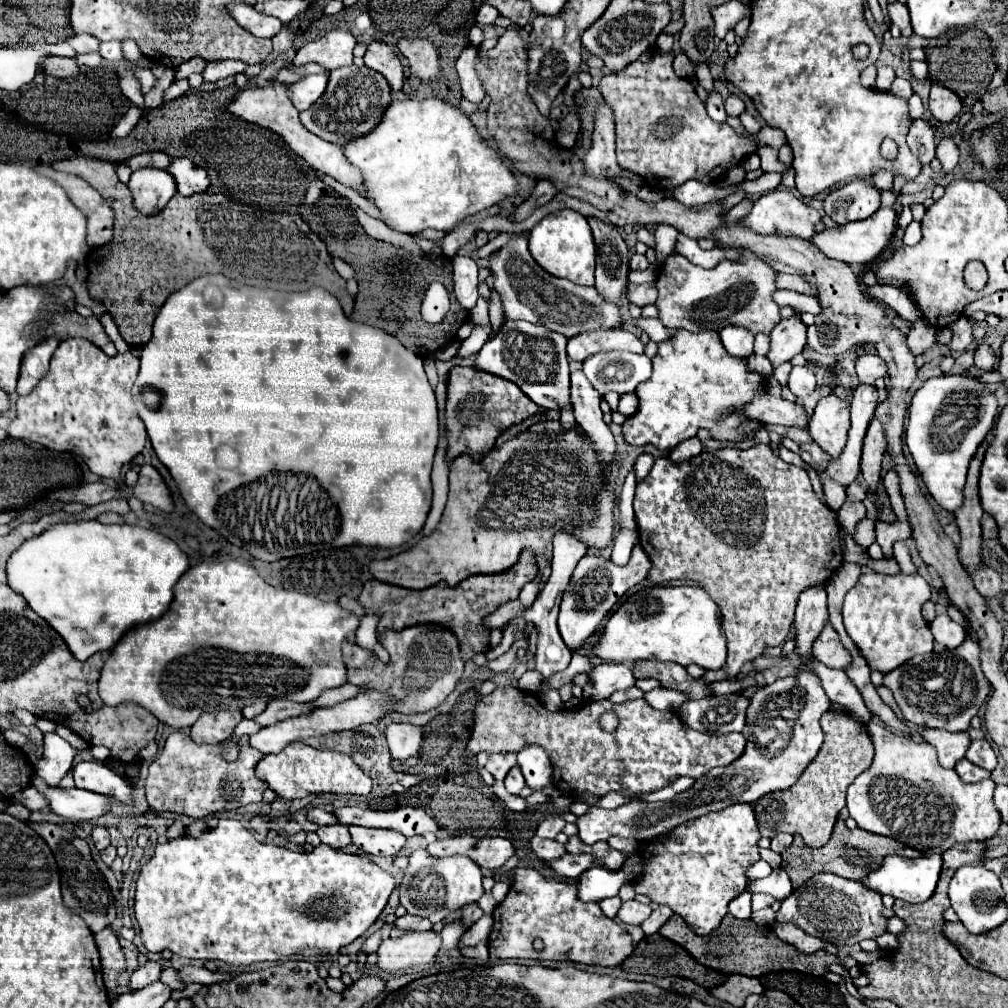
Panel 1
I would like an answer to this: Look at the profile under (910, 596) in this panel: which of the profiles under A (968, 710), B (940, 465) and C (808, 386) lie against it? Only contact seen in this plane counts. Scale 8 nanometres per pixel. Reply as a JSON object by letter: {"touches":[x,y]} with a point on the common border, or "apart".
{"A":{"touches":[908,660]},"B":"apart","C":"apart"}

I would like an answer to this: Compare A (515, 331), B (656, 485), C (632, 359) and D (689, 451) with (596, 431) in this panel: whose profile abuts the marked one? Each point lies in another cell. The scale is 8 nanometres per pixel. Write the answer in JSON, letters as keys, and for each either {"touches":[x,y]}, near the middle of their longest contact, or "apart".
{"A":{"touches":[569,388]},"B":"apart","C":{"touches":[590,383]},"D":"apart"}

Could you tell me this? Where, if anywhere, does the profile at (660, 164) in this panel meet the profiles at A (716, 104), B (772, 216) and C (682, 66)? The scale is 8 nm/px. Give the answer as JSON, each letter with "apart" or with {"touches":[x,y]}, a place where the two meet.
{"A":{"touches":[710,116]},"B":"apart","C":{"touches":[674,69]}}

